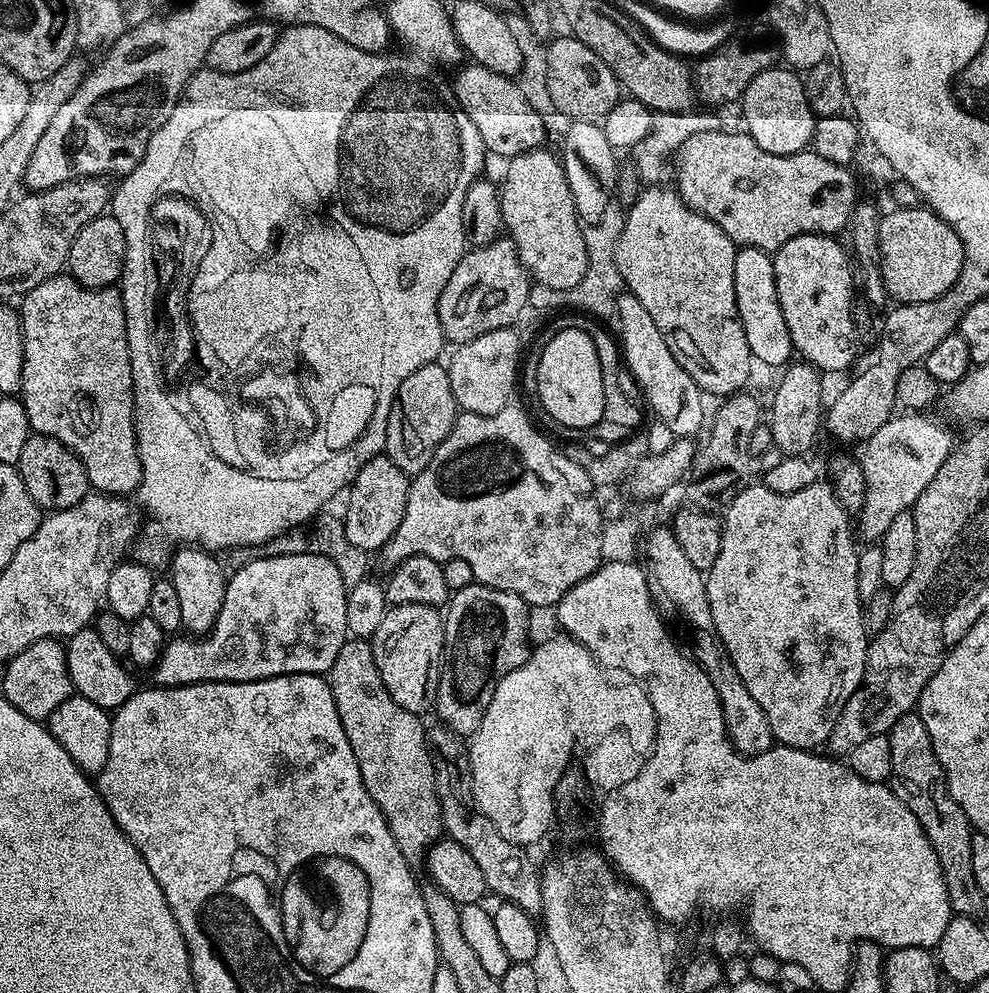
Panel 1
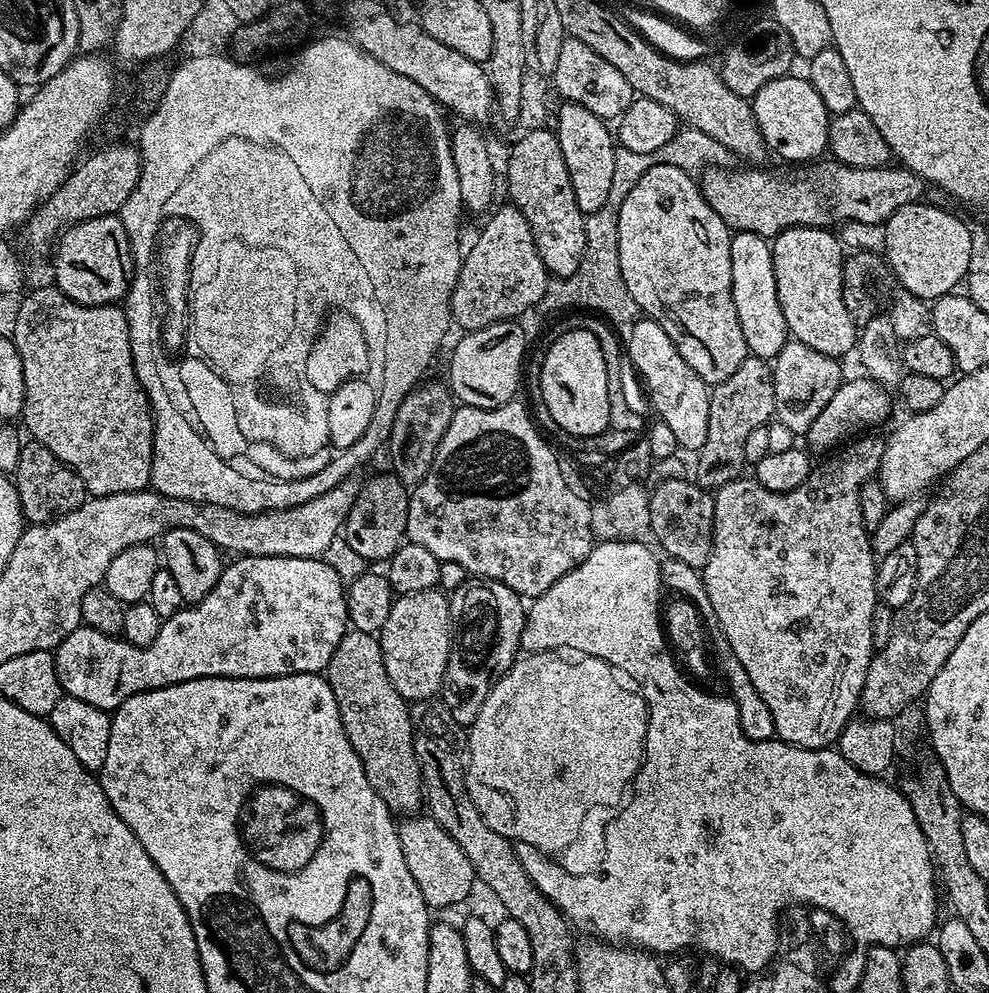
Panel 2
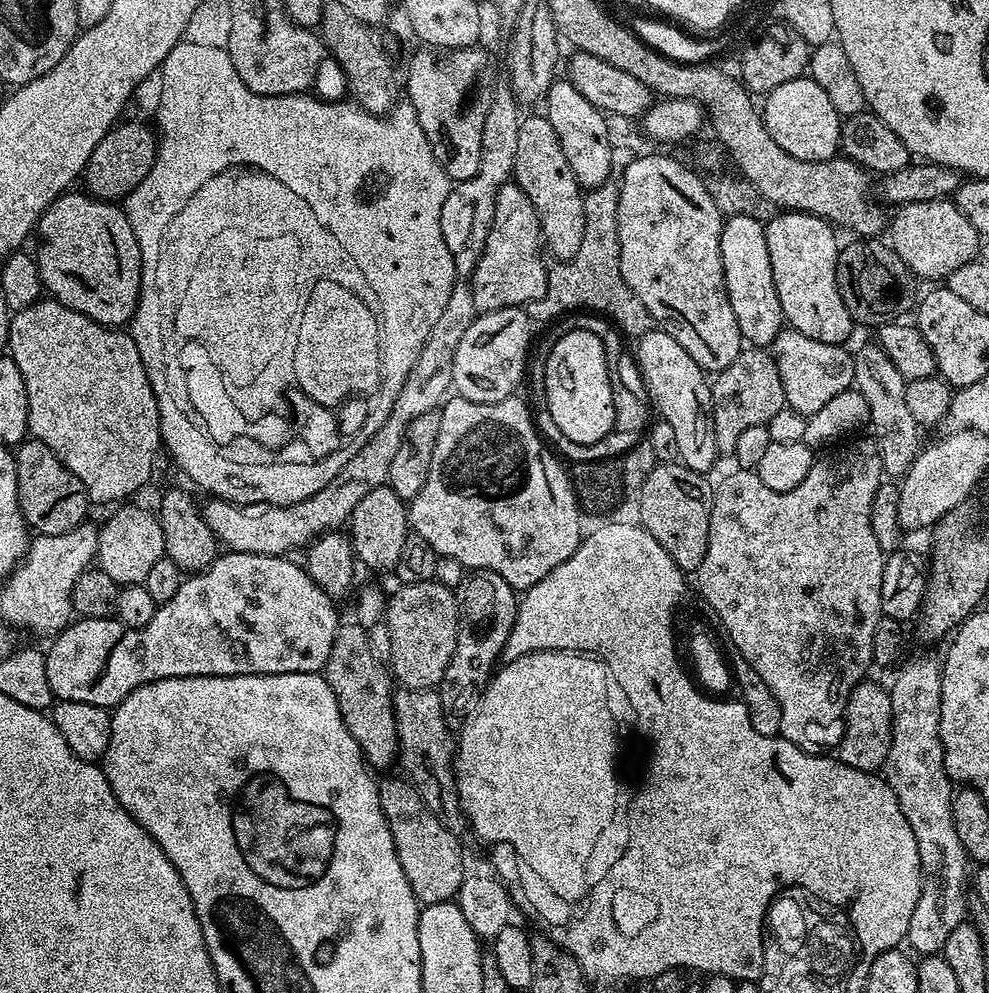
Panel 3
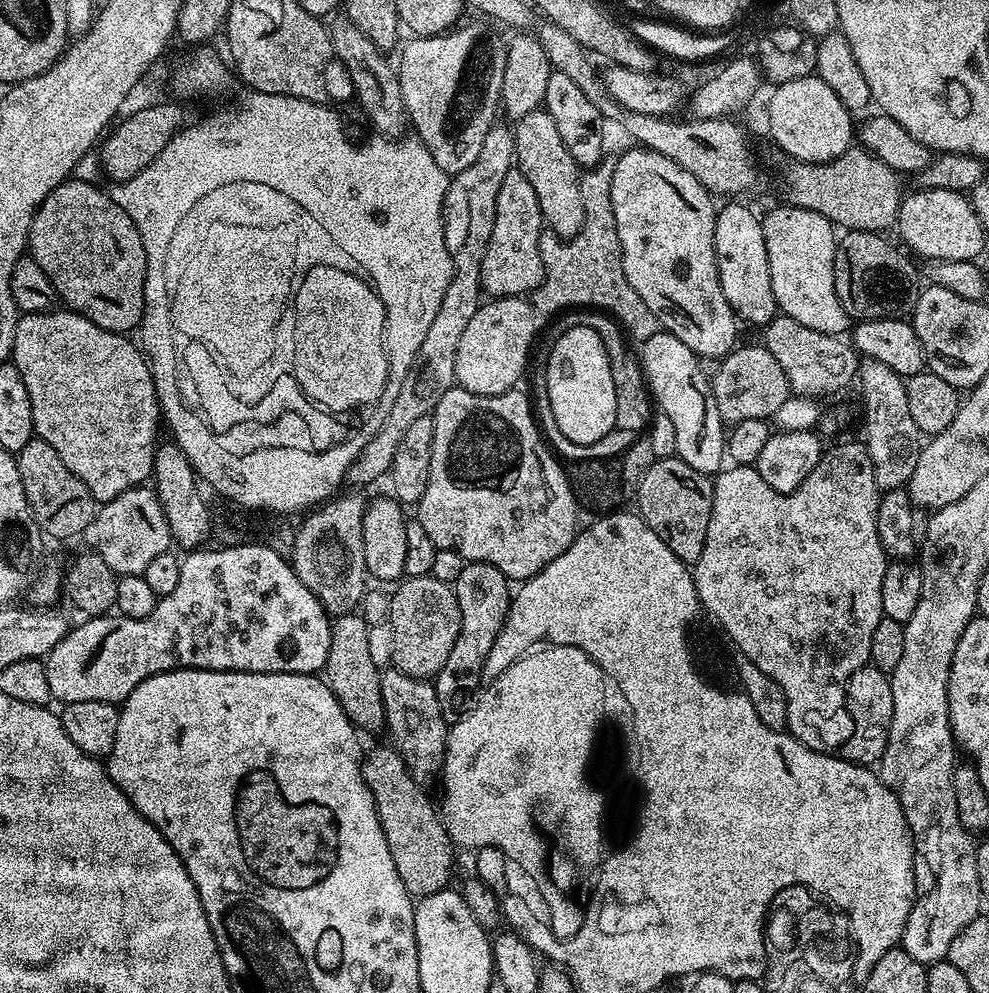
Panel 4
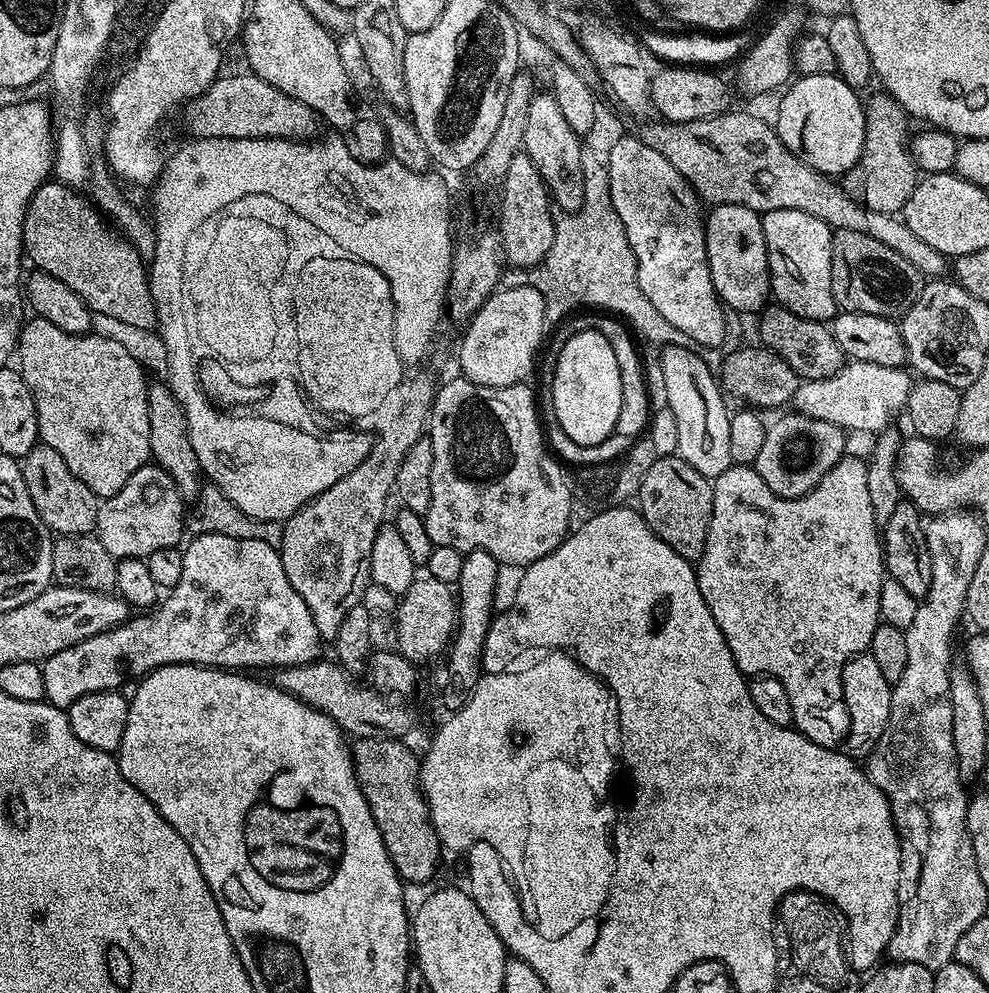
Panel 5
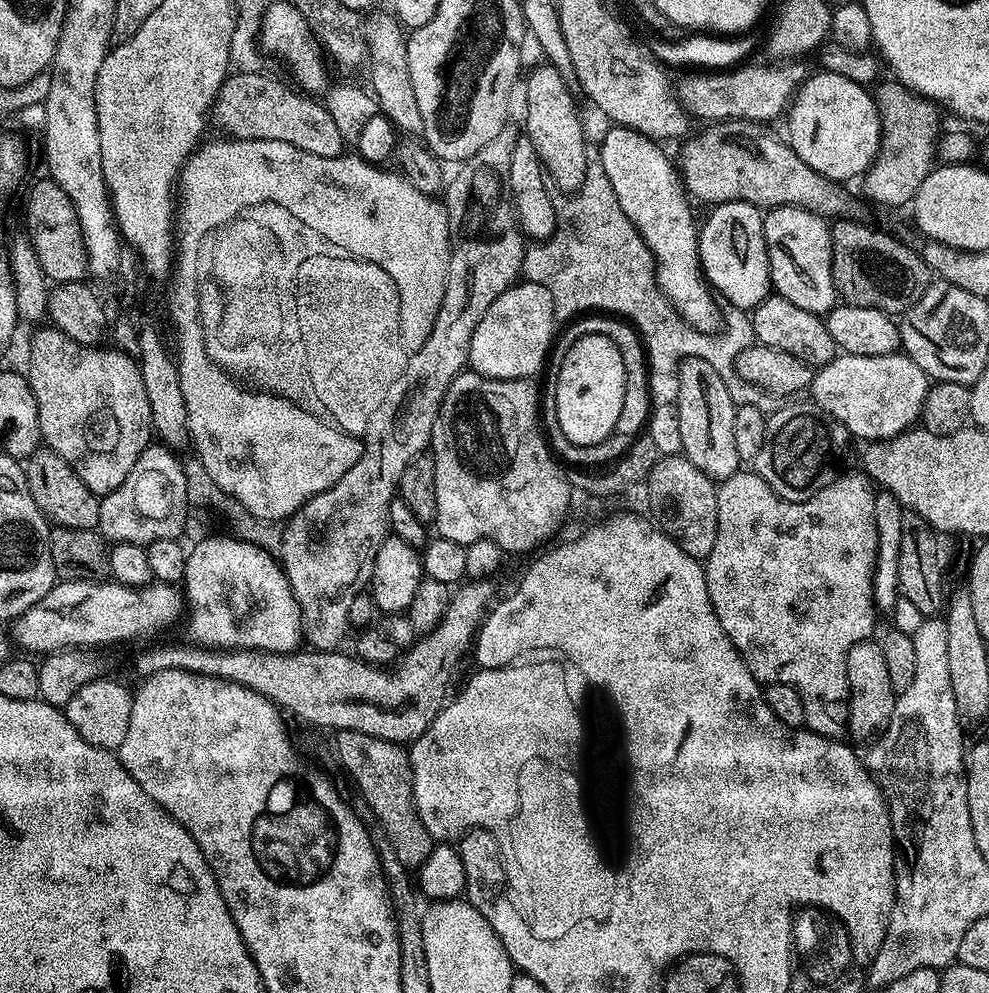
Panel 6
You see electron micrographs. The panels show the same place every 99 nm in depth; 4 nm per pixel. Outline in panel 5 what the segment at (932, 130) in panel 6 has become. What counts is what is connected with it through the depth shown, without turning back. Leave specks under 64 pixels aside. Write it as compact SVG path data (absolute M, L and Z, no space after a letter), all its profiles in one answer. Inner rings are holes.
M877 90L866 100L866 138L858 162L842 177L844 192L870 210L903 213L910 194L914 194L918 183L918 169L912 158L910 147L910 117L893 96Z

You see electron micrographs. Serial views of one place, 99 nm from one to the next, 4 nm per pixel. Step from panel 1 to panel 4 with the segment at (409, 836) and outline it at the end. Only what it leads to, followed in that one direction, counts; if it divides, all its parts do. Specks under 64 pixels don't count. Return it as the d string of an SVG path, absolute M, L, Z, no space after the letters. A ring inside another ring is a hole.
M360 614L338 616L332 620L332 637L330 638L330 654L326 658L322 669L326 677L328 689L336 695L342 710L351 718L357 729L385 727L384 707L382 706L382 694L380 693L381 665L376 665L372 657L372 636L368 633L368 624L360 617Z

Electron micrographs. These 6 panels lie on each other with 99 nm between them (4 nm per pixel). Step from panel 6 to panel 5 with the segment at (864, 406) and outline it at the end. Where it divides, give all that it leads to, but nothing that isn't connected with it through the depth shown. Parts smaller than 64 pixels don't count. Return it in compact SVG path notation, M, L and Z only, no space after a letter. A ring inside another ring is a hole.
M853 360L826 378L803 381L794 394L791 407L810 418L834 422L834 426L843 428L849 433L879 434L895 421L892 419L899 412L901 415L907 409L914 380L906 373L904 368L878 366L874 362Z

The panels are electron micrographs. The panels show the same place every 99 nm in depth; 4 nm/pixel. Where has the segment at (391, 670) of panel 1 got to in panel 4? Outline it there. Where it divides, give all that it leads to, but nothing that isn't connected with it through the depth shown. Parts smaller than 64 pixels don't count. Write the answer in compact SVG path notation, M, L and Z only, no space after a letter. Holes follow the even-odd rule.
M431 576L403 579L390 602L392 626L391 665L404 674L433 679L446 664L461 628L461 611L455 589Z

